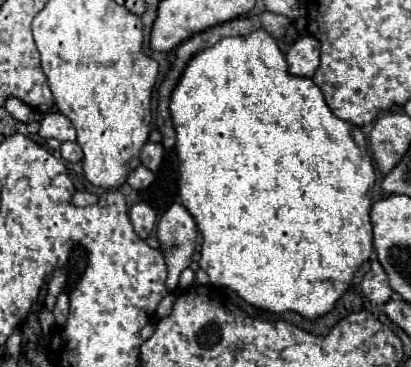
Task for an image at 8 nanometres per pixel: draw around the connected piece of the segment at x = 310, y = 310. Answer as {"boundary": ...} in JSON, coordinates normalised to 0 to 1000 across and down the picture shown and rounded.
{"boundary":[[[640,79],[616,84],[596,101],[538,106],[528,123],[474,144],[455,166],[416,253],[411,302],[416,302],[421,346],[431,362],[426,406],[431,406],[436,466],[440,466],[436,471],[436,537],[440,537],[440,553],[460,569],[460,580],[479,602],[479,619],[494,640],[484,722],[509,749],[509,771],[523,782],[557,782],[606,831],[620,831],[630,842],[650,842],[664,853],[718,847],[747,869],[771,869],[800,853],[815,820],[854,777],[864,738],[878,728],[883,711],[898,706],[903,678],[908,678],[898,575],[903,575],[903,537],[908,537],[908,510],[912,510],[912,460],[893,417],[893,384],[878,351],[844,330],[830,330],[825,319],[805,308],[805,297],[796,292],[786,270],[781,243],[766,232],[762,215],[723,210],[698,193],[693,150],[674,128],[664,95],[655,95]]]}

